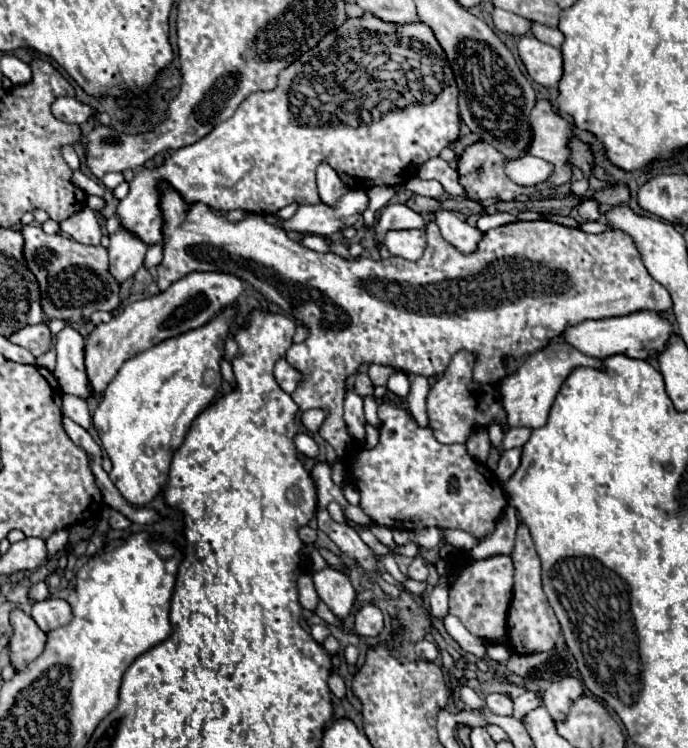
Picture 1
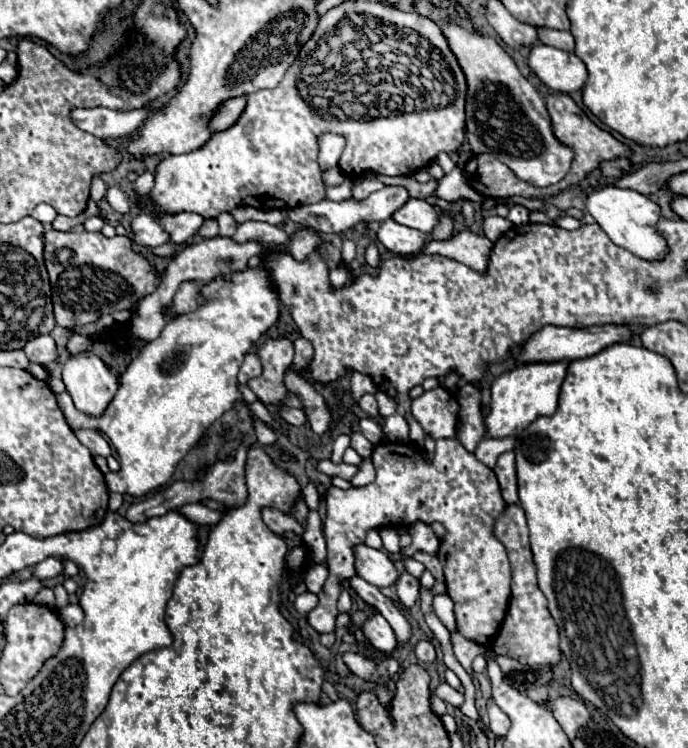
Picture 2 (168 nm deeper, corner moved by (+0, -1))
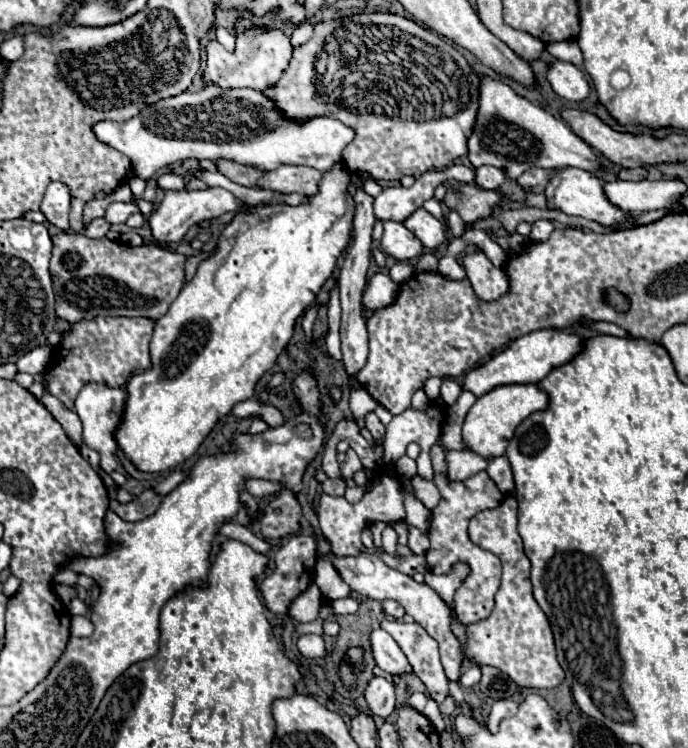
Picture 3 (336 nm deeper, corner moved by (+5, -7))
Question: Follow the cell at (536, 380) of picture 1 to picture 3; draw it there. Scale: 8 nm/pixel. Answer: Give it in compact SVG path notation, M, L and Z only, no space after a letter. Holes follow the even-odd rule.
M502 385L480 397L468 411L464 425L462 425L462 441L466 449L486 457L494 459L504 455L506 445L510 437L514 435L516 427L534 411L546 409L548 397L544 391L540 391L536 385Z

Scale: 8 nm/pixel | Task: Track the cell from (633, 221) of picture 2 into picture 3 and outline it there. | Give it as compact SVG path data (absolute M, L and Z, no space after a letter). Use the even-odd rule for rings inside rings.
M564 167L564 169L554 171L554 177L546 183L544 195L546 195L546 199L550 203L554 203L566 215L578 215L578 217L584 217L584 219L594 219L594 221L598 221L602 225L608 225L608 227L624 223L628 219L632 219L636 225L646 225L646 223L654 223L654 221L658 221L658 219L662 219L666 215L664 209L648 211L648 213L640 213L640 215L632 215L632 213L626 213L626 211L618 209L616 205L612 205L606 199L600 179L594 173L588 173L588 171L576 169L576 167Z

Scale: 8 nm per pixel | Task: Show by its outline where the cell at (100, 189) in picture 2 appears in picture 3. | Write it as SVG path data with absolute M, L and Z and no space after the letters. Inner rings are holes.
M92 199L86 207L84 207L84 225L92 223L96 217L102 217L104 211L108 207L106 199Z

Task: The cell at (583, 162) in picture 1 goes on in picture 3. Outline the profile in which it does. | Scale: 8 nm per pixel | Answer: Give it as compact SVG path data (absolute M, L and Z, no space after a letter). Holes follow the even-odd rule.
M644 167L624 169L624 171L618 173L618 177L620 177L620 179L626 179L626 181L642 181L642 179L646 179L646 175L648 175L648 171L646 171Z

